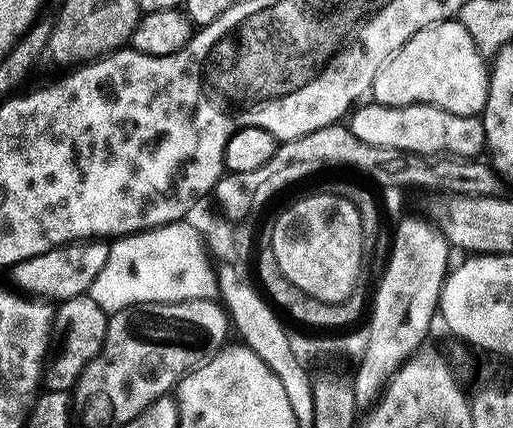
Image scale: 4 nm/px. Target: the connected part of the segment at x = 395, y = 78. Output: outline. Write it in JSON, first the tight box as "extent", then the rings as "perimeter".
{"extent":[370,18,490,117],"perimeter":[[[456,18],[443,20],[418,30],[418,34],[410,37],[380,67],[378,74],[374,74],[370,96],[375,103],[391,108],[401,108],[411,104],[429,104],[435,108],[446,110],[450,114],[479,117],[486,106],[489,71],[490,68],[485,57],[481,56],[478,46],[474,46],[474,38],[470,38],[470,34],[466,34],[466,26],[462,26],[459,19]]]}

